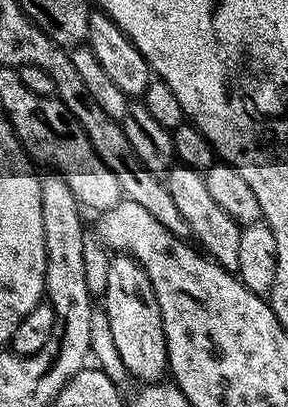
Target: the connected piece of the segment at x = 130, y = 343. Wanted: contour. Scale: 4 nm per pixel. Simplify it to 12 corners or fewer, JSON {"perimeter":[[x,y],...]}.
{"perimeter":[[128,253],[110,258],[103,308],[138,384],[169,369],[163,313]]}

